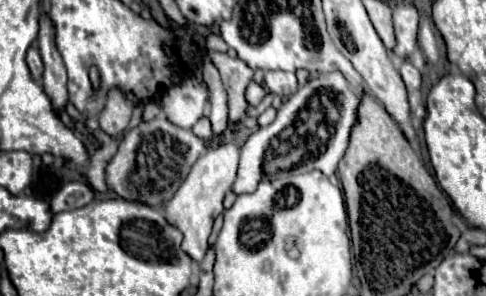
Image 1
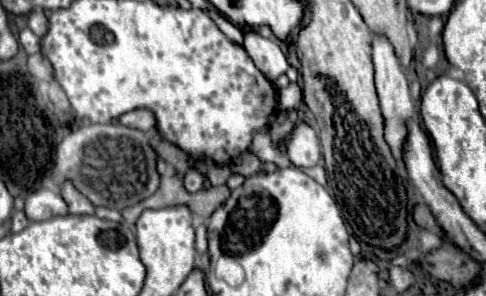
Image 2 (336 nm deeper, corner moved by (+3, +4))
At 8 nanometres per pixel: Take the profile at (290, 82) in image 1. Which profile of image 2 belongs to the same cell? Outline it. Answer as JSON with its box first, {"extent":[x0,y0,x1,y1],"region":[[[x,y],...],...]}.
{"extent":[243,31,289,81],"region":[[[259,31],[251,33],[243,33],[243,47],[249,53],[249,57],[253,59],[253,63],[271,79],[275,81],[279,75],[283,75],[289,67],[285,53],[281,51],[279,43],[265,39],[259,35]]]}

